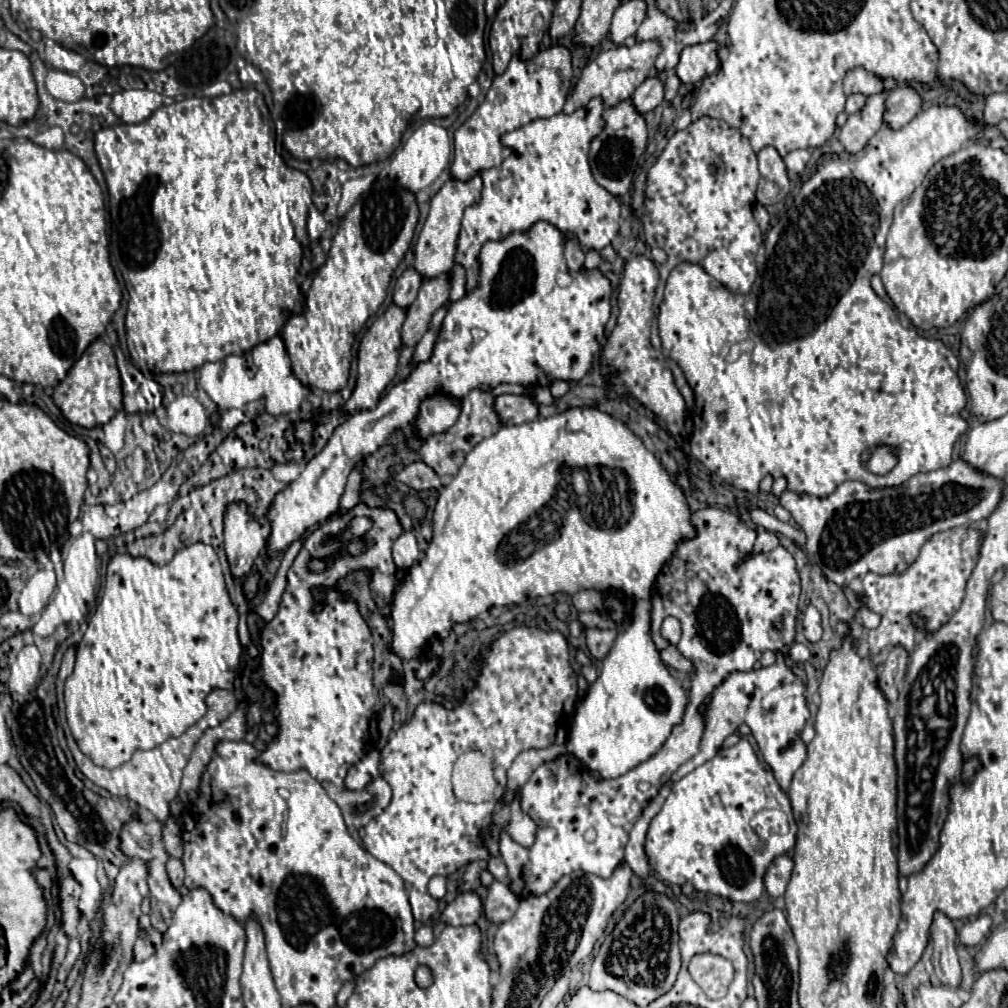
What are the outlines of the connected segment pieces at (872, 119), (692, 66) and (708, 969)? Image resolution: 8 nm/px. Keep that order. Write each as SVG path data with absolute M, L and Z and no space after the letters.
M877 93L867 97L867 105L859 111L849 115L847 123L839 131L839 143L847 153L859 153L869 137L877 133L883 125L883 109L885 109L885 93Z
M707 41L701 45L691 45L681 51L681 59L675 67L677 77L683 83L697 83L705 75L711 75L719 67L717 43Z
M695 955L689 963L689 973L709 999L719 999L727 993L733 979L733 965L719 955Z

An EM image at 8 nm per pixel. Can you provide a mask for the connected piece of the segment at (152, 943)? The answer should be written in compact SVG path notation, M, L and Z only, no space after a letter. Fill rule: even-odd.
M141 929L133 947L135 961L143 961L149 955L153 955L159 945L161 945L161 933L157 929Z

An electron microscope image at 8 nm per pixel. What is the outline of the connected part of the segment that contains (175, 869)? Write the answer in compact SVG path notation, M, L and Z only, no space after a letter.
M169 857L167 861L167 873L169 873L169 879L175 887L181 887L183 885L183 877L185 877L185 871L183 871L183 863L175 857Z

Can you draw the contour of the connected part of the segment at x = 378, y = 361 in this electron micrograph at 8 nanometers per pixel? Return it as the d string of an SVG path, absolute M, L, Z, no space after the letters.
M391 305L361 337L361 345L359 345L359 363L357 363L357 383L355 389L349 397L349 401L343 405L345 415L353 415L359 413L361 409L375 409L377 401L381 399L385 387L391 383L391 379L395 377L397 371L397 359L399 359L399 347L401 347L401 325L405 319L405 309L399 309L395 305Z

